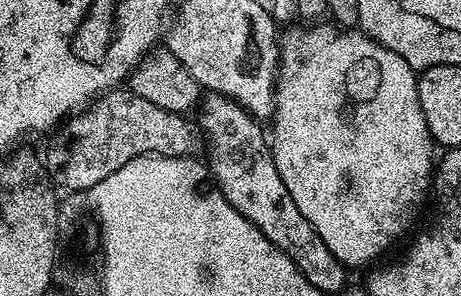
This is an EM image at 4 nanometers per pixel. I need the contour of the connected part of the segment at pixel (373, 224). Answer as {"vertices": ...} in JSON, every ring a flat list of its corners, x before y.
{"vertices":[[317,22,312,26,293,26,289,33,282,35,279,40,279,75,275,85,277,103,271,117,271,151,273,161,279,170,279,178,283,178,283,186,287,186,287,194,291,194,291,202,299,206,303,218,315,226,315,234,327,242,327,250,335,254,335,258,346,269,361,268,372,260,377,260,405,231,413,220,413,215,421,208,425,196,430,195,431,181,435,171,435,141,433,135,427,130,427,118,423,118,423,106,419,102,417,89,418,73,399,54,387,50,379,42,366,36,360,30,342,30,329,22]]}

